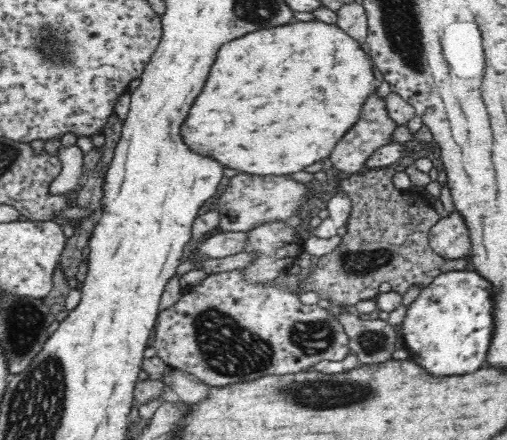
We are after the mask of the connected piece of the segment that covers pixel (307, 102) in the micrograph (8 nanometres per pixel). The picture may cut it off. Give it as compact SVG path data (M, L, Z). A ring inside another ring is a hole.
M315 18L309 21L294 19L287 24L261 28L259 32L249 32L245 36L239 36L239 38L220 46L217 52L217 60L215 60L215 64L209 72L209 80L207 80L207 84L204 84L205 88L203 88L199 100L193 104L193 108L191 108L185 124L181 127L180 133L189 148L193 148L197 152L205 152L205 154L209 152L221 164L225 164L229 168L245 170L245 172L259 174L259 176L293 174L293 172L305 170L309 164L326 162L335 145L359 121L364 102L368 99L368 96L376 92L378 84L375 83L375 80L372 58L362 48L361 41L349 36L337 24L325 23Z

